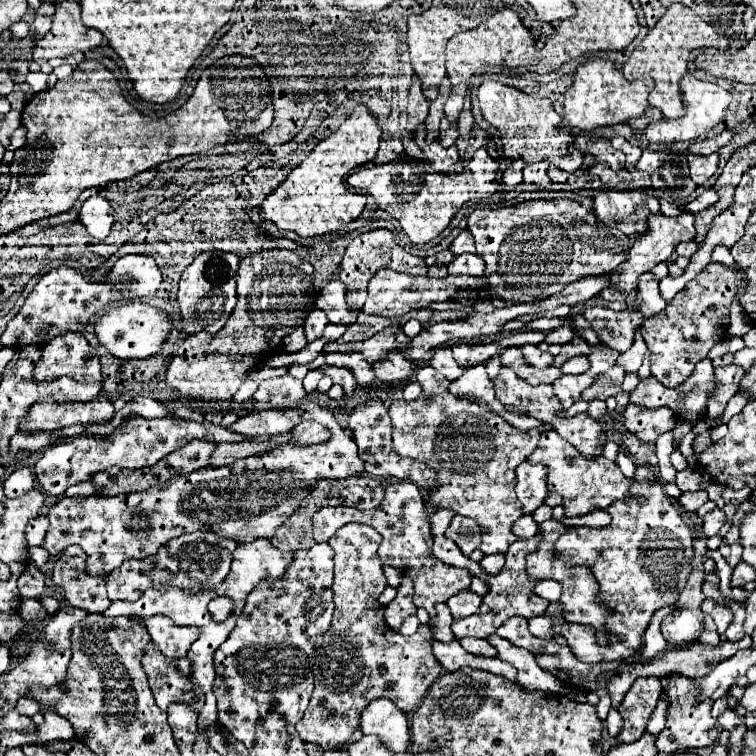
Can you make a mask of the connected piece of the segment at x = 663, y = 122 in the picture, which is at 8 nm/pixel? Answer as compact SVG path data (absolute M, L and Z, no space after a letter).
M685 73L685 77L679 81L679 89L683 93L683 105L685 105L685 115L679 119L659 119L659 121L651 121L645 129L645 137L649 139L649 143L673 143L673 141L689 141L695 139L699 135L705 135L707 131L711 131L719 121L723 121L725 109L731 101L731 93L727 89L723 89L717 83L709 83L709 81L699 81L697 77L693 77L691 73Z

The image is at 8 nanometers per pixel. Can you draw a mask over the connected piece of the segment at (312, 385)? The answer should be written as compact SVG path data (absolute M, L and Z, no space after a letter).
M315 369L315 371L309 371L305 378L303 379L303 386L306 393L311 393L311 391L315 391L317 389L317 383L319 383L319 379L323 377L323 373L319 371L319 369Z

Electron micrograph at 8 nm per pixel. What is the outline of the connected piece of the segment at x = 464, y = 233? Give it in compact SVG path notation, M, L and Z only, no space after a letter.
M461 229L461 233L455 237L455 241L451 243L449 249L451 249L455 255L475 253L475 241L473 241L473 235L469 233L469 229Z

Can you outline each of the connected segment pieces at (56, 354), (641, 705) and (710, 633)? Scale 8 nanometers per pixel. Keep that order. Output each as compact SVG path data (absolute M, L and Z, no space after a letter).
M83 333L53 337L33 369L33 379L51 383L57 377L73 377L79 383L103 383L101 363Z
M641 677L639 681L635 681L619 707L619 713L623 717L623 729L617 735L617 741L633 743L645 733L647 721L655 711L661 693L663 683L659 677Z
M705 617L705 629L703 629L703 633L701 633L699 641L701 641L703 645L719 645L719 643L721 643L721 639L719 639L719 633L717 631L717 625L713 623L713 619L711 619L711 617Z

